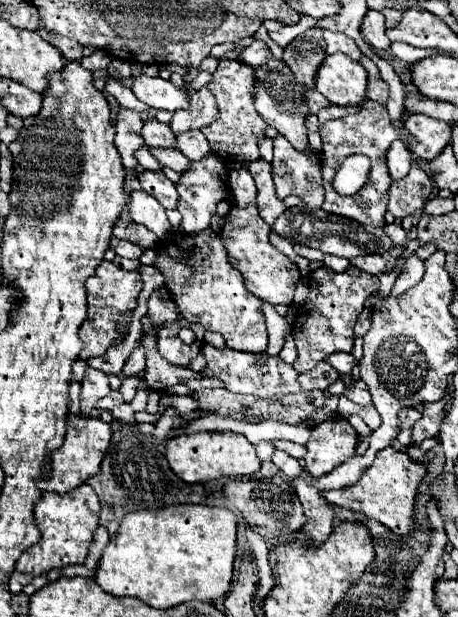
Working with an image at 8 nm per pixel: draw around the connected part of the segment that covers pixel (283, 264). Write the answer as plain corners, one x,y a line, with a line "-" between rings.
233,169
229,173
229,193
231,193
231,209
225,217
221,239
225,243
231,267
239,269
245,275
247,289
261,301
267,301
271,305
291,305
293,291
301,279
301,273
293,261
289,261
283,253
279,253
269,243
269,237
267,237
269,227
265,227
265,221
259,217
259,211
255,205
257,187
253,183
253,177
247,171

